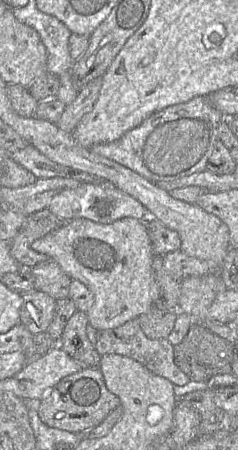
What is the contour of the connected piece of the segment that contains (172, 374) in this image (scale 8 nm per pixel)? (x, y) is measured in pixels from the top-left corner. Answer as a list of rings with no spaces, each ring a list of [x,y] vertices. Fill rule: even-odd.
[[[134,318],[123,325],[99,331],[95,349],[102,356],[105,354],[120,354],[130,357],[144,365],[152,373],[167,378],[174,385],[186,385],[190,378],[174,362],[174,346],[167,338],[150,339],[142,331],[139,319]]]

